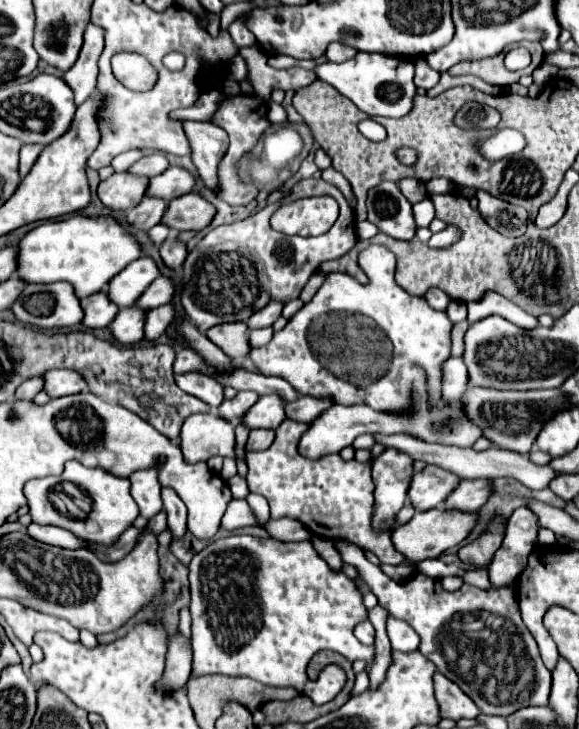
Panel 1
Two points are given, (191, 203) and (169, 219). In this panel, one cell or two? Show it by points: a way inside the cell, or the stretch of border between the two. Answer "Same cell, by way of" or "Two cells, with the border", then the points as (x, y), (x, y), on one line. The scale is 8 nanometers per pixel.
Same cell, by way of (176, 205)

